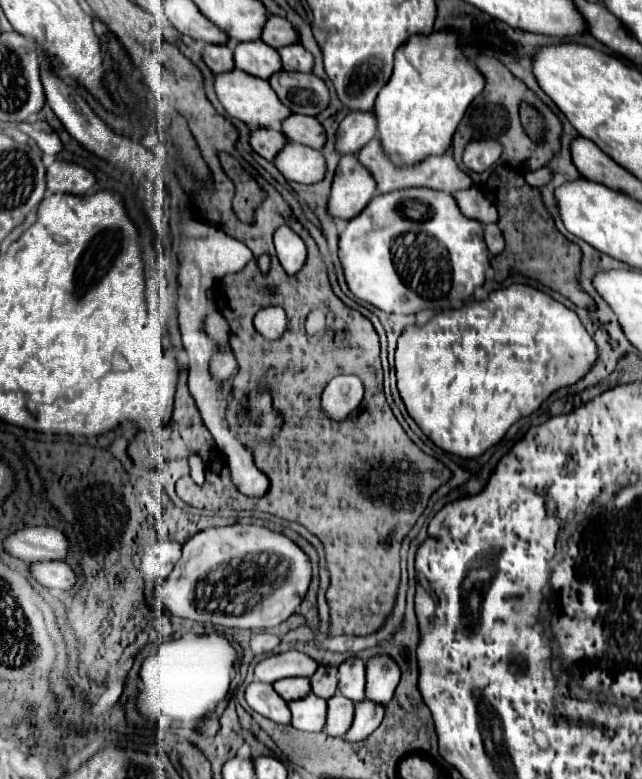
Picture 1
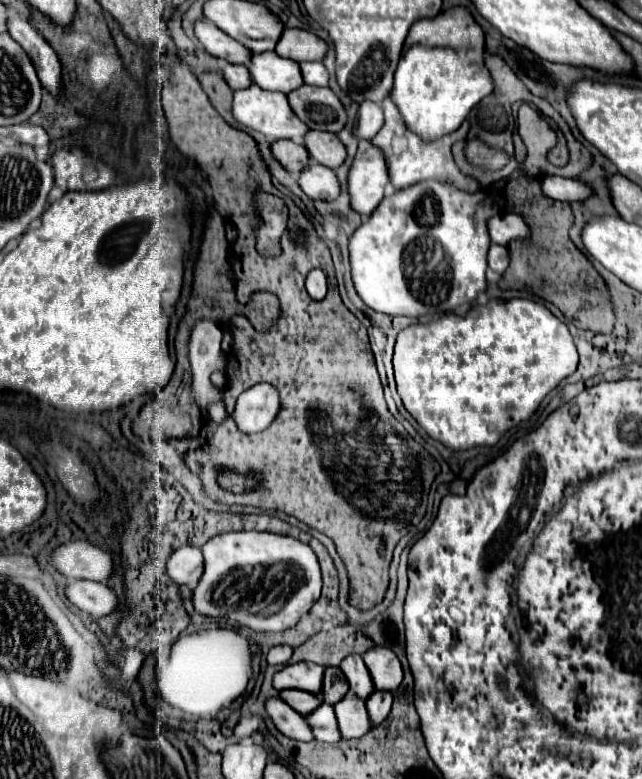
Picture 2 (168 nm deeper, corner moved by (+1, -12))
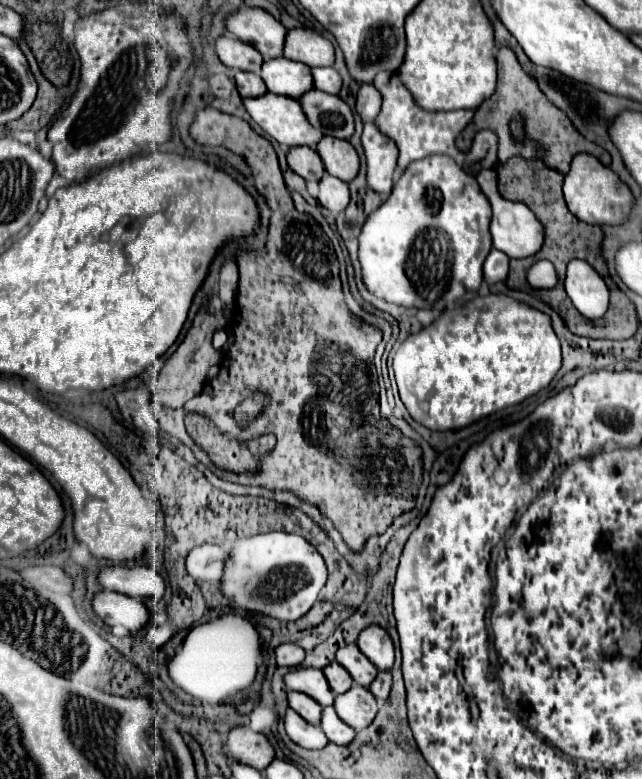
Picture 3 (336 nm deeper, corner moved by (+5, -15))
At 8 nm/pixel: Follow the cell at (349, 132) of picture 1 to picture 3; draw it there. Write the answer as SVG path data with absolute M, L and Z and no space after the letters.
M362 84L358 90L358 100L356 100L356 110L358 114L366 118L376 118L382 106L382 96L376 90L374 84Z

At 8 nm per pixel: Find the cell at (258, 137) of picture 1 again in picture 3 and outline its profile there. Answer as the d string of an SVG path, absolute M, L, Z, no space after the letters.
M308 146L292 148L288 152L288 166L304 180L312 180L312 182L320 182L320 176L324 176L326 172L320 154Z

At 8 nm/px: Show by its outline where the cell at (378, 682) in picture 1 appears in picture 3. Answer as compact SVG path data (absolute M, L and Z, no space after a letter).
M370 624L358 636L360 650L376 664L378 670L390 670L394 664L394 644L390 634L378 624Z

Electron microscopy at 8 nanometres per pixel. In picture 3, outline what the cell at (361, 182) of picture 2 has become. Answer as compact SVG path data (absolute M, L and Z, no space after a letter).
M366 120L362 146L368 164L368 184L374 192L380 192L386 198L392 190L392 176L398 160L396 144L376 128L374 120Z

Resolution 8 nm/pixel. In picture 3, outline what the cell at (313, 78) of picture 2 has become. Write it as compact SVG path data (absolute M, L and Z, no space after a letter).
M312 68L314 86L328 94L338 94L342 88L342 78L334 68Z

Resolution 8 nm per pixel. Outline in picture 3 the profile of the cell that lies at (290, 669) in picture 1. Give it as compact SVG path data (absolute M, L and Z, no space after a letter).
M294 668L284 676L284 682L290 690L308 694L322 706L332 706L334 704L334 692L330 684L326 682L326 676L322 670L316 668Z

